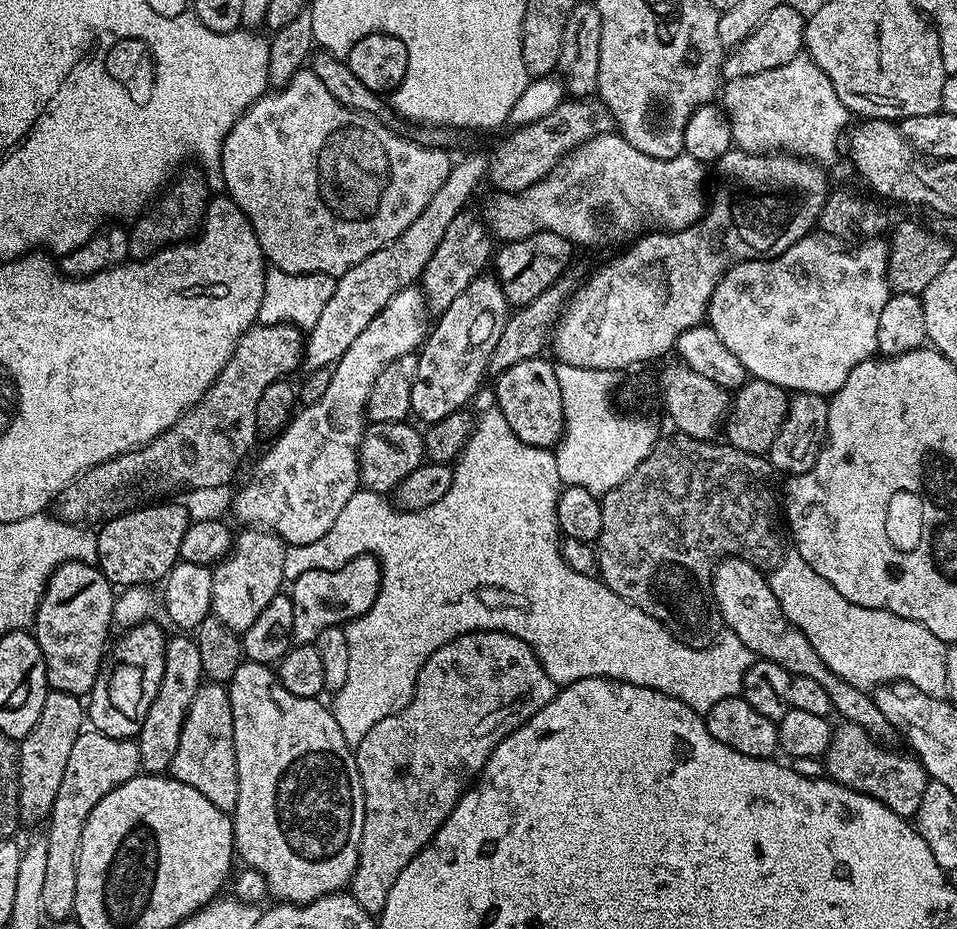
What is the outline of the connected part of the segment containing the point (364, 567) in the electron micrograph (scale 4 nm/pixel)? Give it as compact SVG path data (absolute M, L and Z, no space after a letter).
M365 554L340 569L306 570L306 574L291 581L290 588L294 606L292 639L296 644L310 644L322 630L343 626L370 610L380 589L380 562L375 556Z

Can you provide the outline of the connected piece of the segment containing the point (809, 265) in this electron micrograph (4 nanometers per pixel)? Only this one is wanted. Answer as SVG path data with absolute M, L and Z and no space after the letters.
M809 234L794 246L787 248L782 254L766 260L744 260L741 264L735 264L734 267L728 269L718 282L712 295L712 301L708 304L706 323L714 330L714 334L718 334L718 338L722 338L722 343L737 356L738 362L742 362L742 366L746 366L749 377L765 380L792 394L809 392L828 398L844 385L850 370L854 370L854 366L858 366L863 360L873 359L877 355L878 318L882 315L882 306L886 306L890 295L888 283L889 245L885 241L883 244L880 240L872 240L869 244L862 245L857 252L843 252L840 248L831 248L830 245L823 244L819 238L821 239L819 235Z

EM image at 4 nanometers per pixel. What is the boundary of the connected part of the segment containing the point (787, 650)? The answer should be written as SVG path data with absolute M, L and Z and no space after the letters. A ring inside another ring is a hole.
M730 556L716 565L712 572L712 600L723 627L733 632L757 657L773 660L793 676L814 678L814 682L830 694L833 709L841 712L845 721L862 726L873 737L880 738L884 731L889 731L888 719L882 714L879 703L875 699L872 701L865 689L856 688L828 669L801 628L788 621L785 605L780 604L771 593L769 577L749 560Z

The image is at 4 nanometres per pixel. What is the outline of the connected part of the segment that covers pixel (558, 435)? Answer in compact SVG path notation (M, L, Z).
M544 358L518 362L518 366L510 366L500 376L495 377L496 383L496 402L495 407L504 415L506 422L510 422L510 430L535 448L555 449L559 445L564 434L564 411L562 410L562 390L558 390L558 378L556 377L555 367L547 364Z

